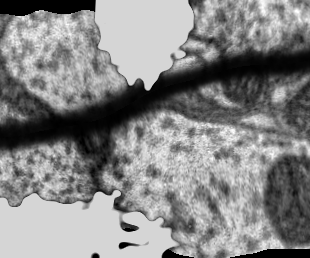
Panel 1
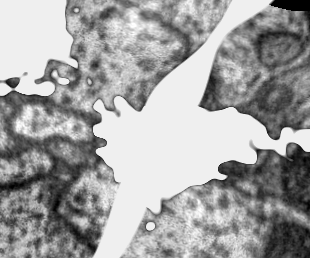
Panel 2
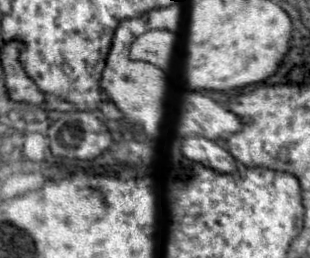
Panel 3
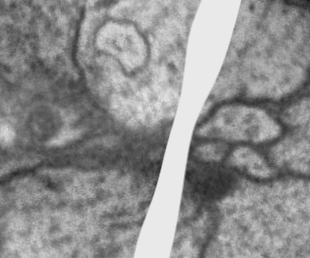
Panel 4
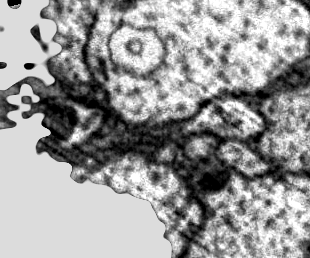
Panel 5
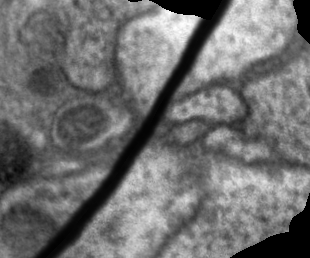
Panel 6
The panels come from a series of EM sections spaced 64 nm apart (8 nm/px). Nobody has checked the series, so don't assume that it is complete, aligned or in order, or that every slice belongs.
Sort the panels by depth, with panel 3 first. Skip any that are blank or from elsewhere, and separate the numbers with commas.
3, 4, 5, 1, 6, 2

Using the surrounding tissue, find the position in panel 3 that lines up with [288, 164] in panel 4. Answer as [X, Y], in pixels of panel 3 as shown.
[254, 157]

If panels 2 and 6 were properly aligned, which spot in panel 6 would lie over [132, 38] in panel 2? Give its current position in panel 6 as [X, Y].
[167, 35]

